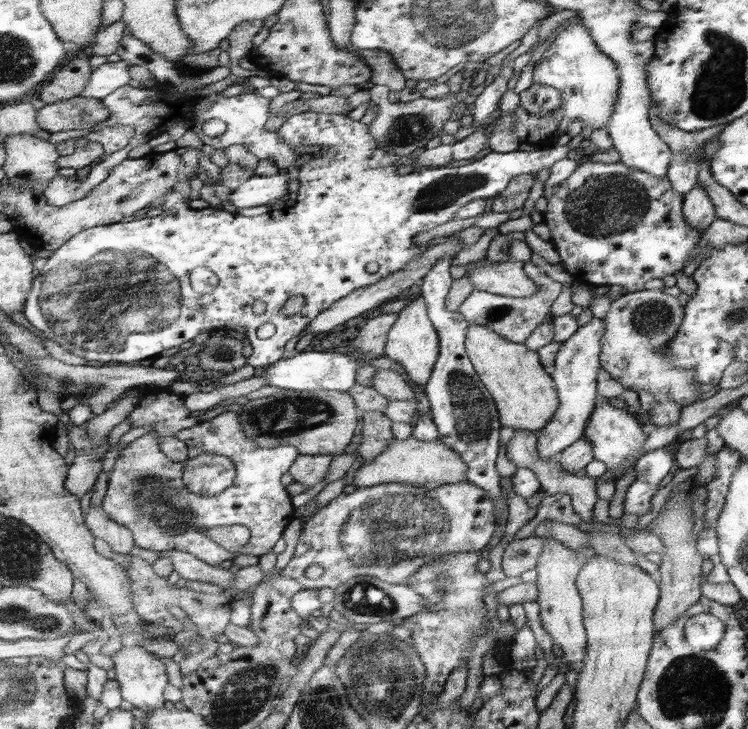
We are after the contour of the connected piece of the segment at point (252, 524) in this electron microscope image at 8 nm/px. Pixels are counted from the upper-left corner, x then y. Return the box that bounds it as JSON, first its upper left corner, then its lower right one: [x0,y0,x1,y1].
[101,411,300,566]

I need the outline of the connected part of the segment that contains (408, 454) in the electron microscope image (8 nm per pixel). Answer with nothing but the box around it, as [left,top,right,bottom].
[352,436,469,488]

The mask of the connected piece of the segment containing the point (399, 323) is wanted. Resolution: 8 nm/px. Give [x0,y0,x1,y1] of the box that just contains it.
[386,295,439,388]

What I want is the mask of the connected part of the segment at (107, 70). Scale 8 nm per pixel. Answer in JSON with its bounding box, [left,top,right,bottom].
[81,59,131,100]

